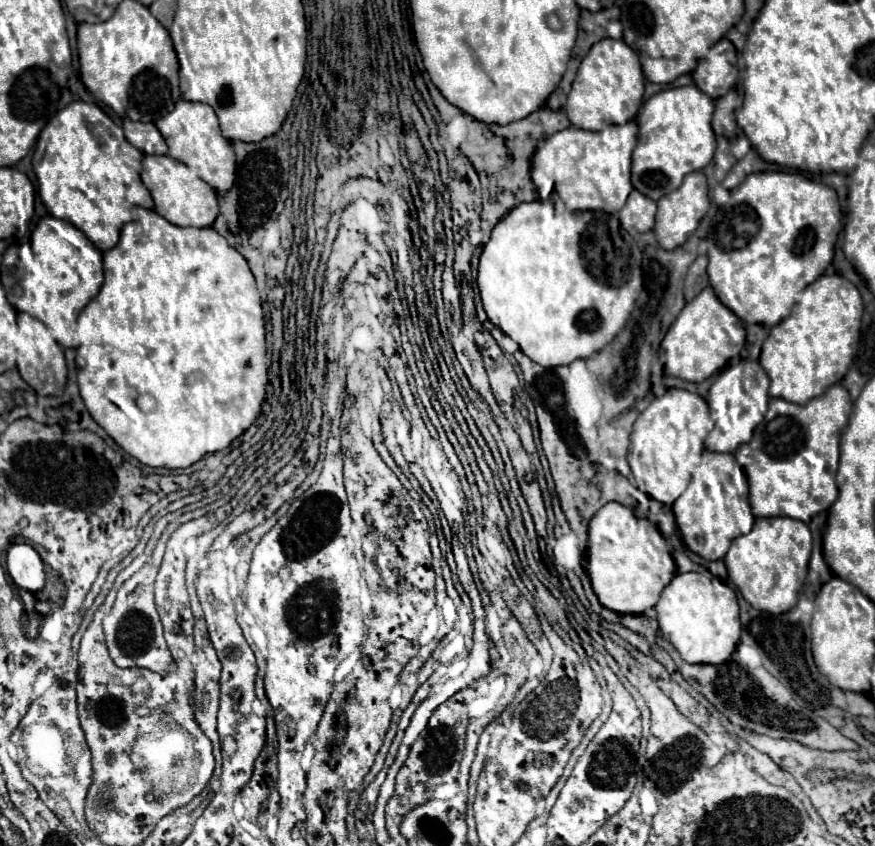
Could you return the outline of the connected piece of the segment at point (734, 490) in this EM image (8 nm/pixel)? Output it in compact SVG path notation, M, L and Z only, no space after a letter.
M703 451L701 465L691 474L689 487L673 503L675 523L681 527L679 533L685 545L709 561L725 557L731 541L751 531L755 523L747 493L747 477L731 453Z

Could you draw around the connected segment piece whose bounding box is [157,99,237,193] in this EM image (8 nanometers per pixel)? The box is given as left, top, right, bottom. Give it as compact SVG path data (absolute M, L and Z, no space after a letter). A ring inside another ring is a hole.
M179 99L179 103L175 103L175 109L157 121L157 129L169 145L169 155L189 167L195 167L199 171L199 177L207 181L217 193L225 193L233 187L237 163L235 151L231 141L221 135L217 115L209 105Z

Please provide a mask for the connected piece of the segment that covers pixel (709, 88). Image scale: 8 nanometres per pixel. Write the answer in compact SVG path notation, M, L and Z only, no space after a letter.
M721 39L693 71L695 85L711 99L723 97L737 83L737 51L729 39Z

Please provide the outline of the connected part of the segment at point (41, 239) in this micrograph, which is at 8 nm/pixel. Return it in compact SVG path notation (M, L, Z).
M45 215L31 235L31 245L15 243L5 251L1 265L1 283L7 291L9 303L17 311L23 311L45 323L59 345L77 347L73 337L77 319L63 321L61 309L63 305L69 307L69 301L73 307L83 309L99 293L99 287L103 285L101 251L85 237L83 231L75 229L71 223L53 215Z

